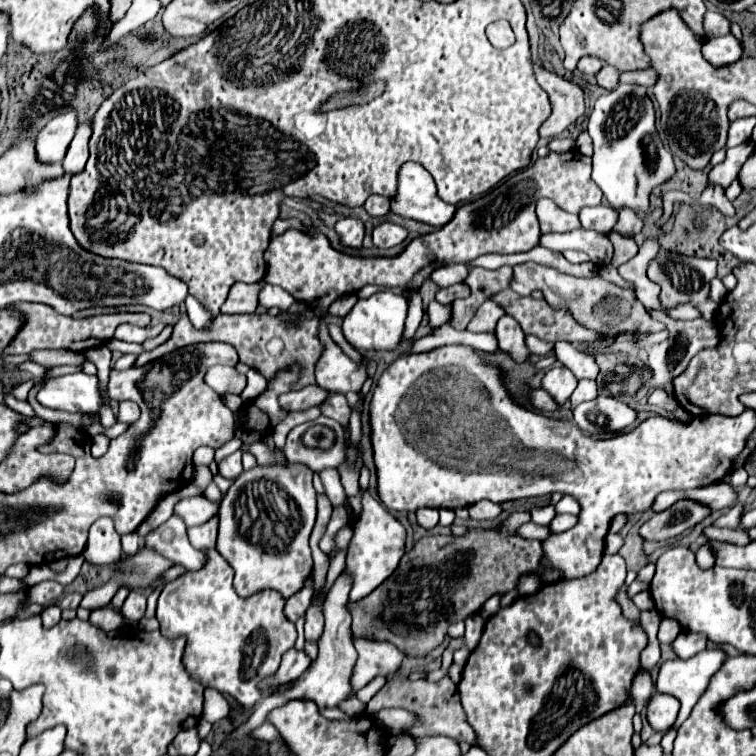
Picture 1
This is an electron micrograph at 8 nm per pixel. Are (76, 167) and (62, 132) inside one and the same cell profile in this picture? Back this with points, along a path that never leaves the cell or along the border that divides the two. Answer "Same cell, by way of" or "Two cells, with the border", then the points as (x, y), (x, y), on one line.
Two cells, with the border (62, 164), (63, 159), (67, 154), (69, 145), (71, 144), (73, 137), (75, 136), (76, 130), (78, 129), (78, 126)

